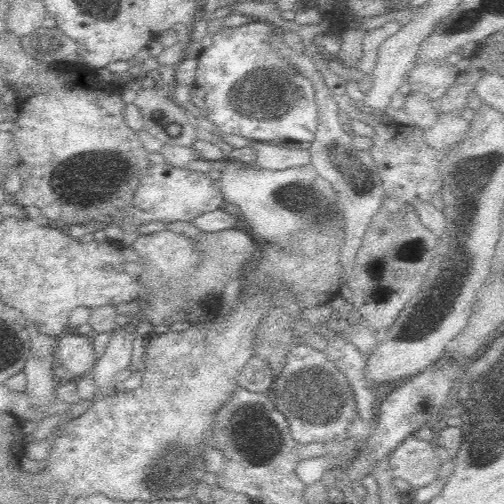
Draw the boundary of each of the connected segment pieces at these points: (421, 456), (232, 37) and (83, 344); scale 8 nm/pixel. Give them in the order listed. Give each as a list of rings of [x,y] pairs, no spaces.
[[[406,437],[388,456],[396,482],[406,480],[412,490],[430,484],[441,475],[441,460],[436,455],[435,440]]]
[[[270,10],[264,12],[256,21],[238,27],[224,24],[221,31],[211,36],[211,45],[203,48],[197,56],[194,86],[203,88],[206,95],[196,112],[205,126],[210,127],[209,133],[216,136],[240,134],[246,139],[260,140],[260,142],[284,140],[286,143],[310,144],[314,141],[319,126],[317,114],[319,105],[315,100],[315,90],[305,76],[295,74],[268,44],[269,32],[274,31],[275,20],[278,20],[277,15]]]
[[[66,334],[62,338],[57,337],[56,341],[54,355],[61,373],[77,381],[91,372],[96,362],[91,335]]]

